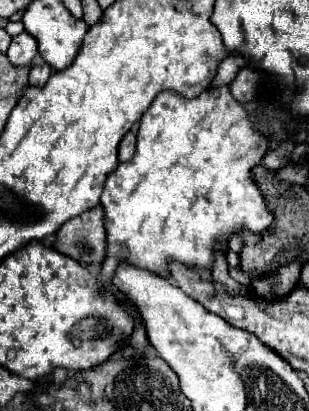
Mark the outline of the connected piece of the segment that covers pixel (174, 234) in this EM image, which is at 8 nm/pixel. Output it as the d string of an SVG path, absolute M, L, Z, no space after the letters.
M228 86L210 88L192 100L186 100L176 92L168 90L156 96L152 106L140 120L134 158L130 162L120 162L118 168L108 174L102 194L104 226L106 226L106 258L98 274L98 284L108 294L112 294L134 320L134 330L128 338L120 342L120 350L116 352L116 356L120 356L124 350L132 350L132 354L144 356L146 348L150 348L142 316L138 316L140 312L112 284L116 268L122 262L126 262L166 278L170 276L170 260L176 260L190 268L212 270L216 254L228 252L228 240L232 234L240 234L242 230L262 234L270 226L272 214L266 210L262 194L256 188L250 170L256 164L260 164L262 156L266 154L266 148L268 140L254 128L250 116L232 98Z

